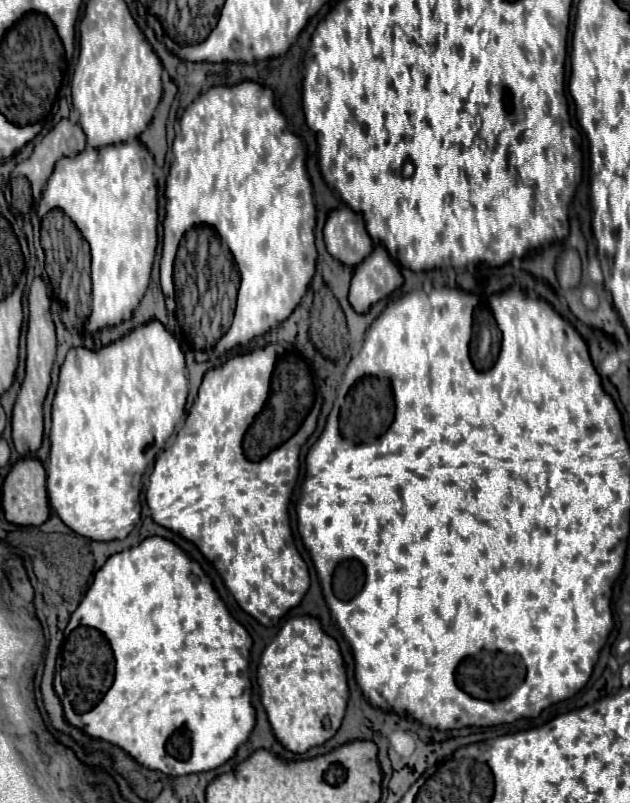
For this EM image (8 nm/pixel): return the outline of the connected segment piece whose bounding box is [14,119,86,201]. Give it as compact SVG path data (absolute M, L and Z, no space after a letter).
M62 119L34 147L32 157L14 167L14 175L24 175L30 181L34 201L40 199L42 187L46 185L48 177L54 171L54 163L58 163L58 159L62 159L62 155L78 155L78 151L84 151L84 141L86 141L86 137L84 137L82 129L76 123Z

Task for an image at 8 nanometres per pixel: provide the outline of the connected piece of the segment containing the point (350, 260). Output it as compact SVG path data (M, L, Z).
M346 205L328 215L322 233L328 253L348 267L356 267L372 251L362 217Z

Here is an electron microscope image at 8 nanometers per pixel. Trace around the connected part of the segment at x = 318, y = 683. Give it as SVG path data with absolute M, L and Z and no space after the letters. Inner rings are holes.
M292 617L284 623L276 639L262 653L258 665L258 687L260 687L260 701L272 725L272 733L288 751L306 753L308 749L326 743L340 729L348 703L346 669L338 643L322 631L320 623L314 617ZM324 719L330 721L330 727L324 727Z

